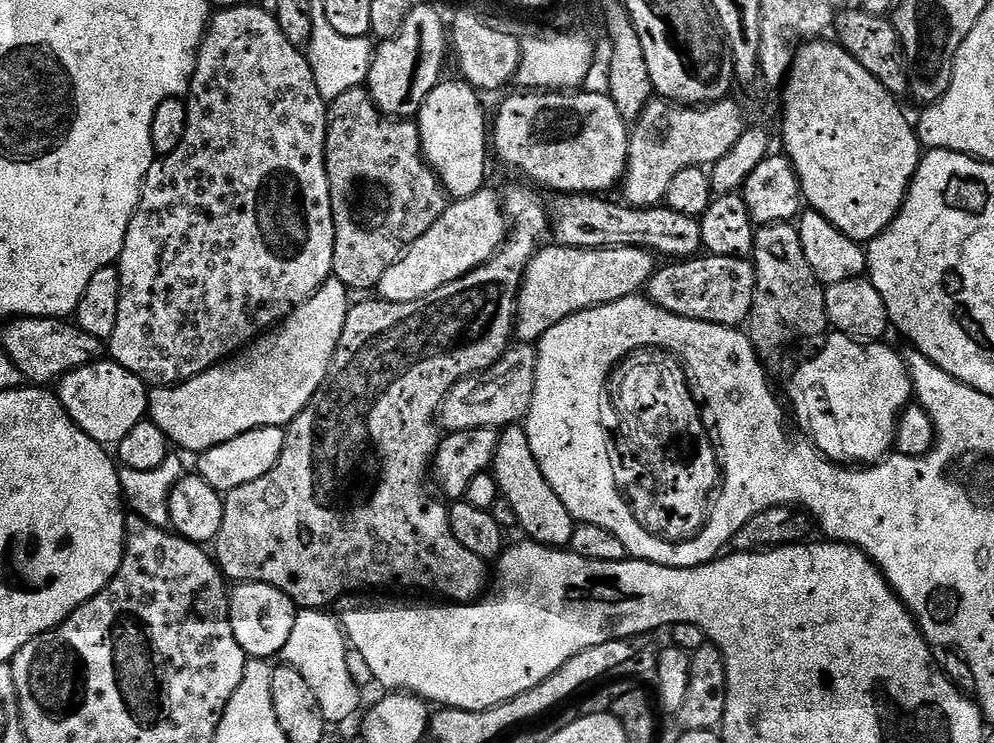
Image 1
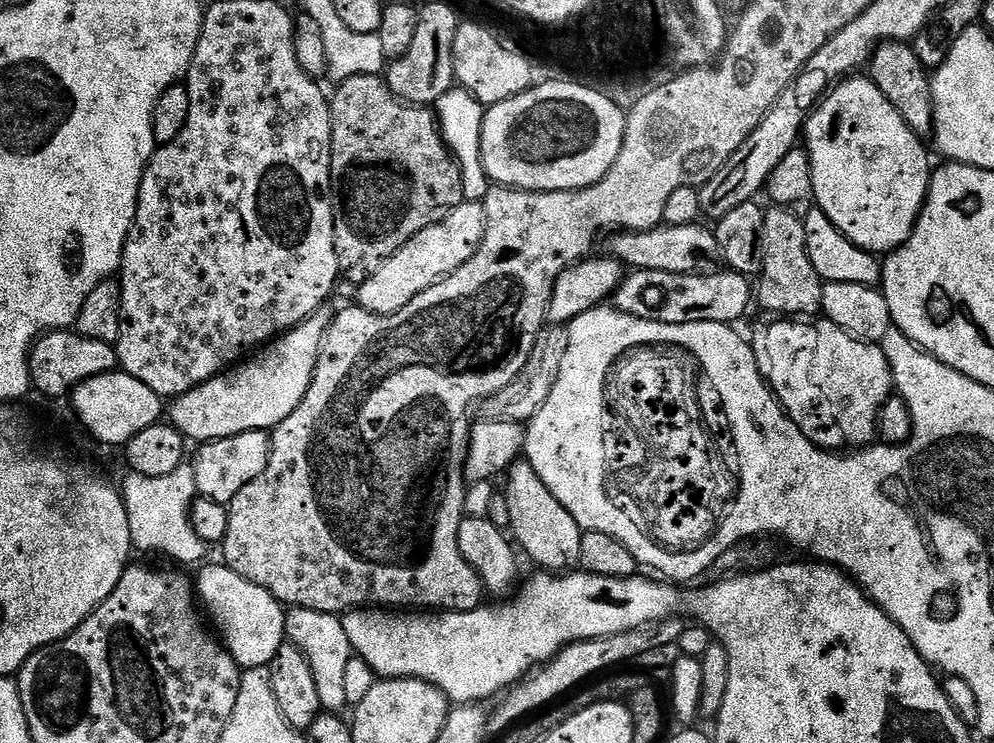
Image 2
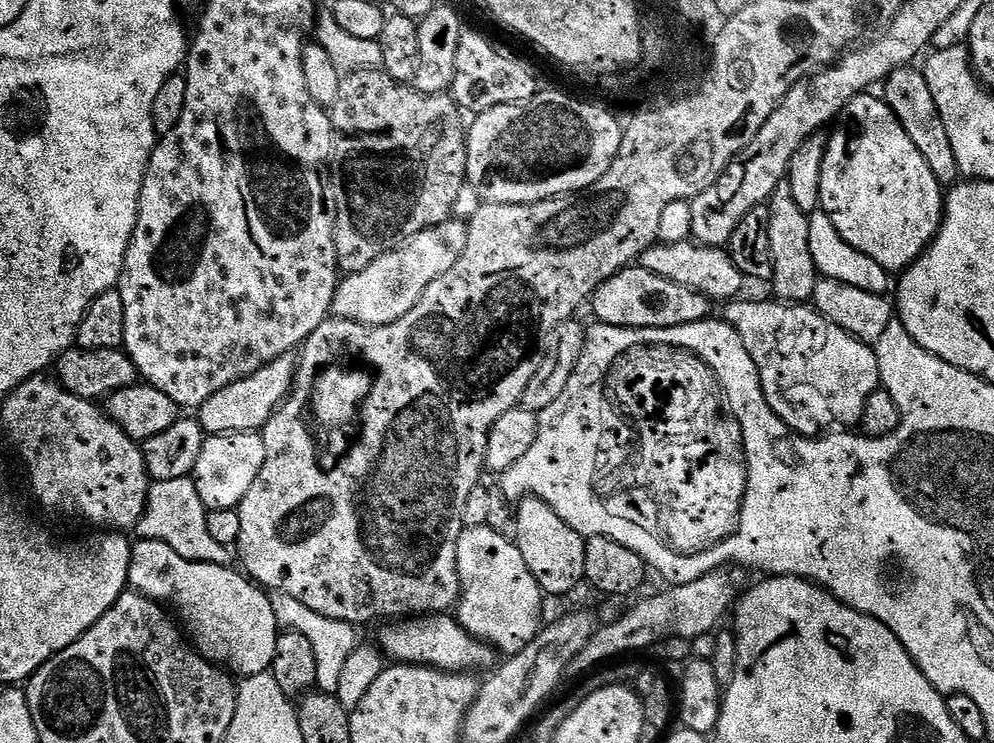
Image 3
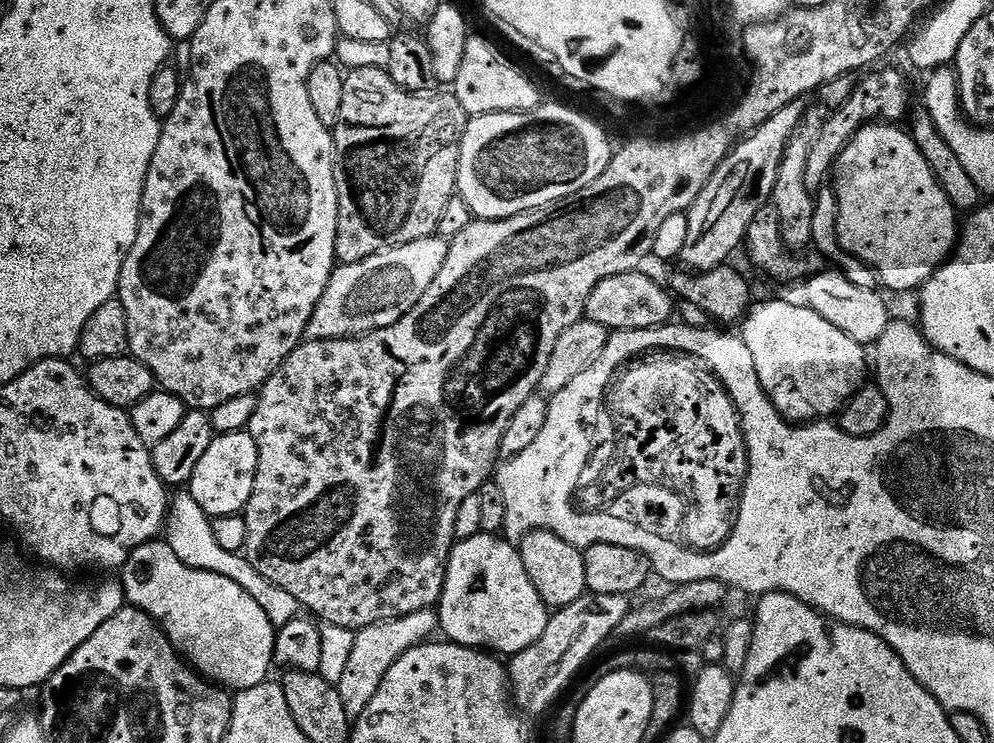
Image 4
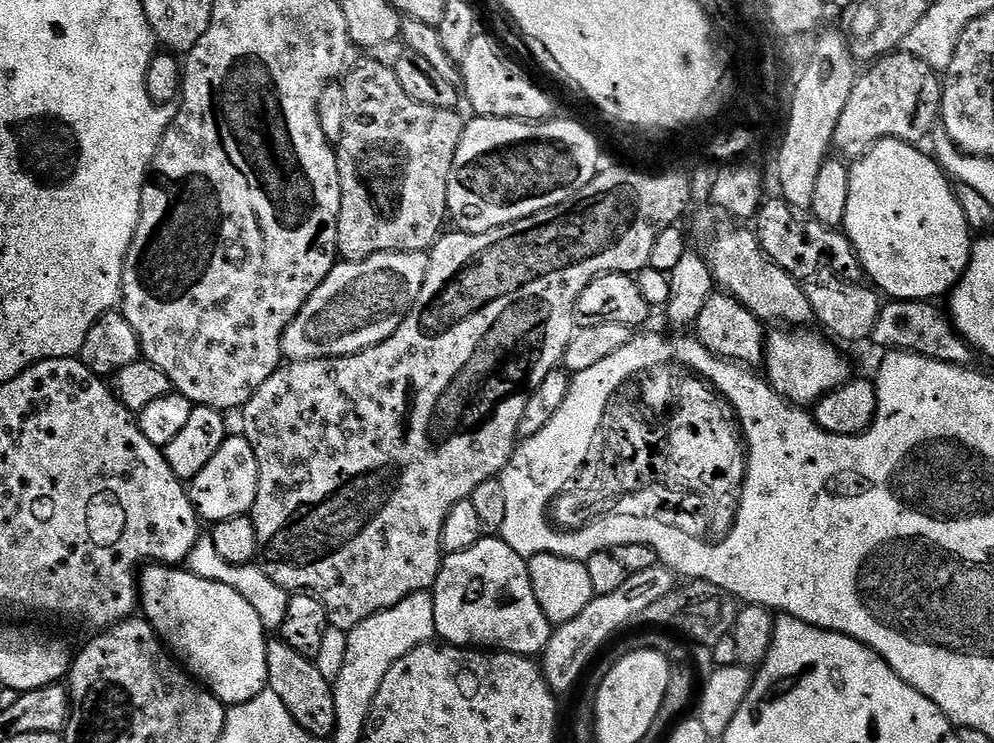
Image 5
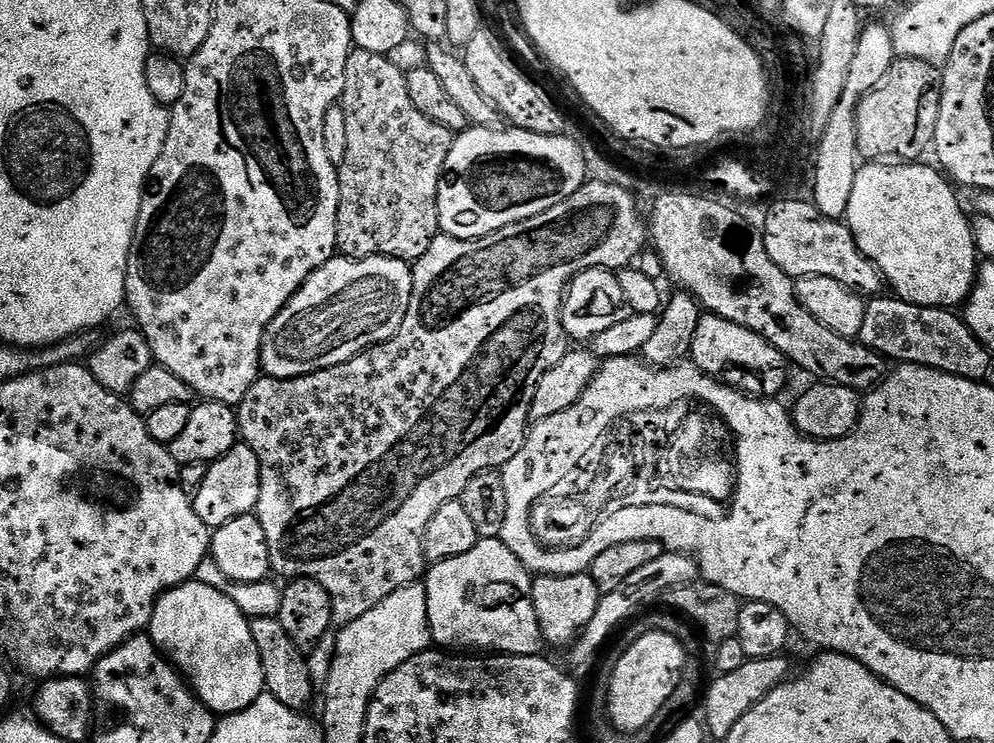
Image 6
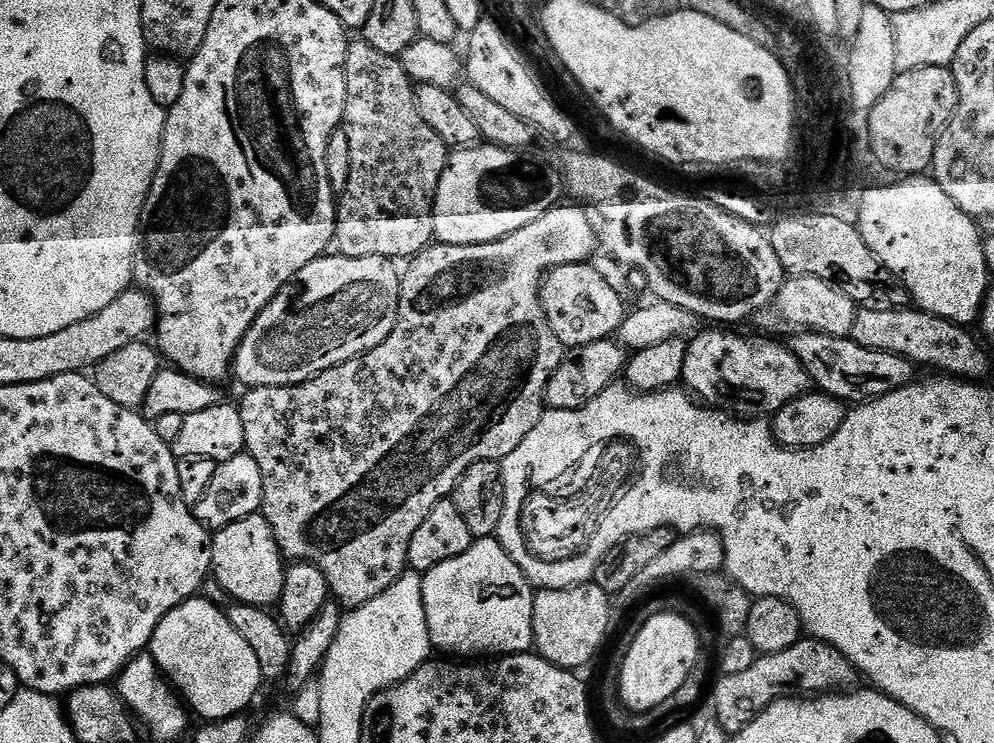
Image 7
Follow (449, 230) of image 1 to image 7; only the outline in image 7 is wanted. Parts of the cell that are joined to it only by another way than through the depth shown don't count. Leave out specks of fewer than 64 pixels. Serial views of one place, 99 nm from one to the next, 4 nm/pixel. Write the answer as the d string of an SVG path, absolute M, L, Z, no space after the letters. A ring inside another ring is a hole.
M339 254L320 256L298 274L258 314L254 326L242 338L236 351L234 376L248 388L285 388L301 384L347 360L353 360L378 346L394 330L400 305L400 277L397 265L382 258L350 258Z

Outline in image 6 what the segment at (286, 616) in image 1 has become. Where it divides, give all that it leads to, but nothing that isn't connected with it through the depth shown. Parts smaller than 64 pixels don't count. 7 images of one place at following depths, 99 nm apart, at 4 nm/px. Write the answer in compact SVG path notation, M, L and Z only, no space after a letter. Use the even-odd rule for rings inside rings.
M193 578L187 580L185 584L180 584L177 588L163 592L156 600L152 621L149 622L146 632L147 635L151 636L156 647L164 653L167 659L172 661L176 671L184 677L188 687L196 693L196 699L201 700L217 717L229 716L238 710L246 710L246 706L250 706L250 702L254 702L259 696L265 695L266 689L264 686L264 675L262 674L262 658L258 658L258 646L254 646L254 634L252 633L252 625L249 617L244 616L242 610L238 610L238 606L234 606L234 602L230 602L230 598L226 598L226 594L222 594L220 588L206 586Z

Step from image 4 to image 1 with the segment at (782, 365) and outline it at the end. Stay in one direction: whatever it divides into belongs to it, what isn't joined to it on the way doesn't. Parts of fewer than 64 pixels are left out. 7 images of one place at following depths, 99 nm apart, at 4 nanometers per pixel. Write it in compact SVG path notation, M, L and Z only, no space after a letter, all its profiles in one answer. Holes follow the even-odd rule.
M832 334L823 341L824 349L817 354L813 360L808 360L796 372L796 384L804 391L804 396L800 396L796 400L796 404L800 407L800 416L808 423L808 432L811 443L815 444L816 449L829 460L841 466L871 466L887 457L893 451L896 443L896 427L900 421L900 415L904 413L904 409L908 407L914 396L912 387L912 375L908 373L908 366L903 355L899 356L892 348L887 348L884 342L868 342L864 343L853 340L850 336L842 336Z

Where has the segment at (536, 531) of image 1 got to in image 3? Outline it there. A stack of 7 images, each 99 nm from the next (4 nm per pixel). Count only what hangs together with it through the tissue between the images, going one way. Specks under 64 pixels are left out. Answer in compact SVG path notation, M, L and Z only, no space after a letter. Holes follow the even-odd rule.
M530 495L519 501L514 508L514 539L530 574L538 582L545 597L564 596L575 590L584 580L586 566L585 537L578 534L542 498Z

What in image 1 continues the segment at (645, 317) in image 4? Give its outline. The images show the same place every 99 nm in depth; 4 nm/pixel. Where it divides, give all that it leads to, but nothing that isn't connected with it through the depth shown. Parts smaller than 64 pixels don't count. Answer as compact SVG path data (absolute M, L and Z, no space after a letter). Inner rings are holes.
M701 254L690 260L668 262L657 267L646 295L653 304L682 318L710 322L727 328L740 328L752 315L756 289L756 265L751 259L722 258Z

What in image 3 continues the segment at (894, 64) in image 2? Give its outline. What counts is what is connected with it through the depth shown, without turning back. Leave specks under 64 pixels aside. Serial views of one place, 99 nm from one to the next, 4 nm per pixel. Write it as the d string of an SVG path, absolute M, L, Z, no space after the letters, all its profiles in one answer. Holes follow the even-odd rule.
M909 66L894 69L883 81L882 99L890 106L894 118L906 130L910 142L918 146L922 158L926 158L926 166L938 178L941 186L951 186L961 179L958 158L954 158L954 146L950 146L950 137L946 135L946 126L942 122L942 114L938 114L938 105L934 103L934 93L926 82L923 71L919 67Z

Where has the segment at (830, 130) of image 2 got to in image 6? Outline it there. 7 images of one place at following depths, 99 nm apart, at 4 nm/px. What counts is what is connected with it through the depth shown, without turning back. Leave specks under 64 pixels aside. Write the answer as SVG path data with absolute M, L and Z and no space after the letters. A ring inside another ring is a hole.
M865 163L854 178L846 223L854 234L854 242L858 242L858 250L862 250L864 257L880 271L887 287L899 299L918 306L956 310L972 293L978 271L970 216L961 197L960 200L956 197L957 189L949 183L943 171L937 170L931 163L924 163Z

